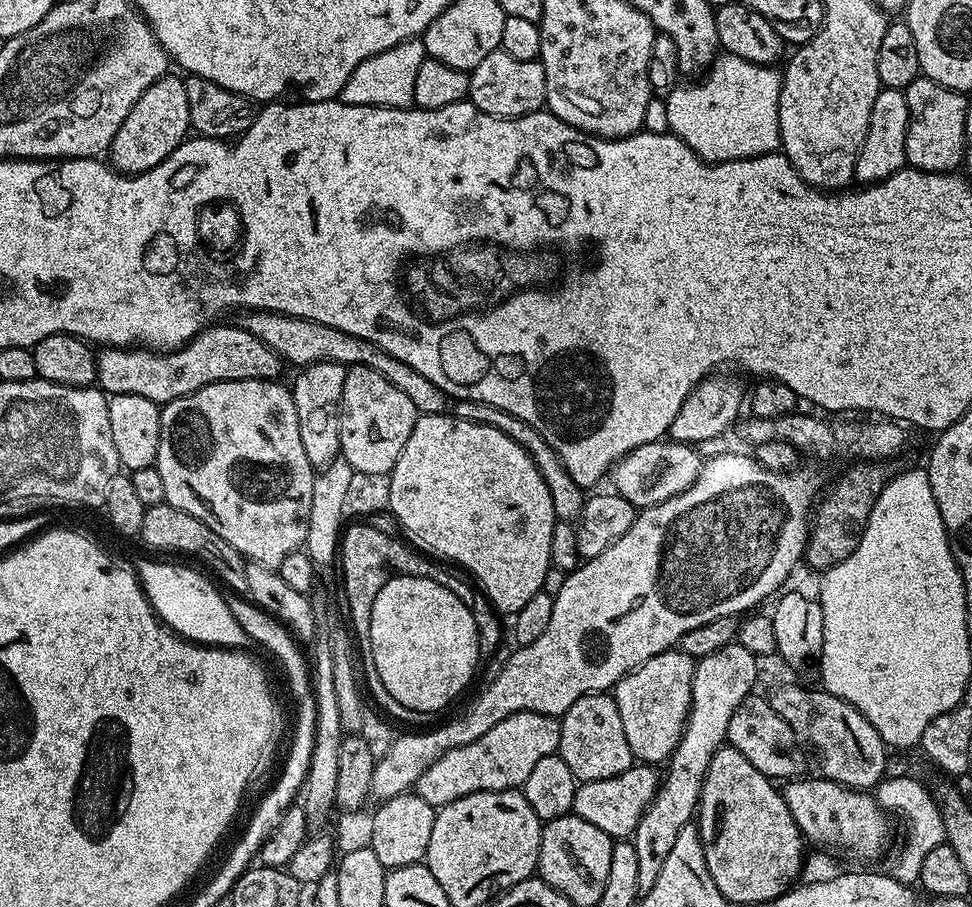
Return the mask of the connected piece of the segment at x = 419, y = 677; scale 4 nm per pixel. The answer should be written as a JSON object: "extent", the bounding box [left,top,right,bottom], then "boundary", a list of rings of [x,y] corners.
{"extent":[370,575,481,714],"boundary":[[[393,575],[378,591],[370,613],[370,650],[378,678],[390,694],[411,710],[440,714],[444,707],[467,686],[476,672],[476,663],[481,663],[480,639],[474,622],[474,614],[446,590],[425,576]]]}

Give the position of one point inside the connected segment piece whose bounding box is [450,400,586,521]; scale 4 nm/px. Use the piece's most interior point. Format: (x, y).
(568, 498)

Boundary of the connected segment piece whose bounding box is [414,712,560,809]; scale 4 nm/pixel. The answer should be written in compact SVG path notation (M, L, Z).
M516 712L510 718L498 722L482 734L482 738L474 738L474 742L466 742L466 746L458 746L446 750L438 762L434 762L417 778L414 791L418 798L430 802L432 808L441 808L458 798L466 798L466 794L475 792L501 792L507 788L519 789L530 778L530 770L542 762L542 758L555 756L560 751L560 721L555 716L538 714L537 712Z

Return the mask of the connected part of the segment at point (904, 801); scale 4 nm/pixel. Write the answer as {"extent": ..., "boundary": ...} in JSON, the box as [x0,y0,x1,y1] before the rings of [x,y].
{"extent":[874,776,946,887],"boundary":[[[891,776],[884,777],[874,790],[879,804],[890,814],[896,812],[904,826],[904,840],[888,873],[895,881],[911,887],[920,879],[923,859],[935,846],[946,842],[945,822],[941,816],[939,801],[920,781],[910,776]]]}

